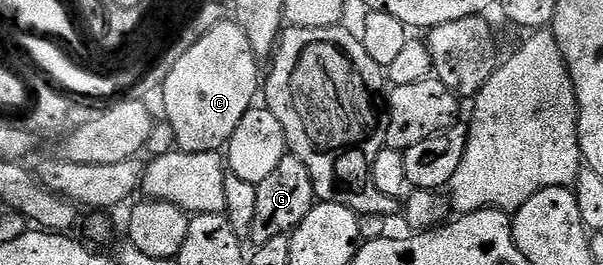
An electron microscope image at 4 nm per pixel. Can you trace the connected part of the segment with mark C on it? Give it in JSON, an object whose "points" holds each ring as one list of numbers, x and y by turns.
{"points":[[228,19,211,28,207,35,203,35,170,67,170,73,159,89,159,96,161,95,161,101,165,104,164,120,174,128,177,136,176,148,180,152,216,153,228,146,231,135,235,135,235,127,239,127,239,119,243,119,243,115,254,108,253,96,256,93,258,96,259,82,263,77,263,73,257,70,257,64,259,58,251,47,251,39,247,39,241,25]]}

